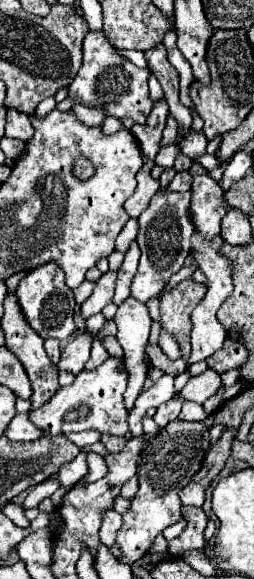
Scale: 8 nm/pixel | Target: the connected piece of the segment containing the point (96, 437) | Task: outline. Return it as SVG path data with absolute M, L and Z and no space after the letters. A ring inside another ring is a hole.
M87 430L79 433L70 433L67 438L82 448L87 444L94 444L100 440L101 433L95 430Z

